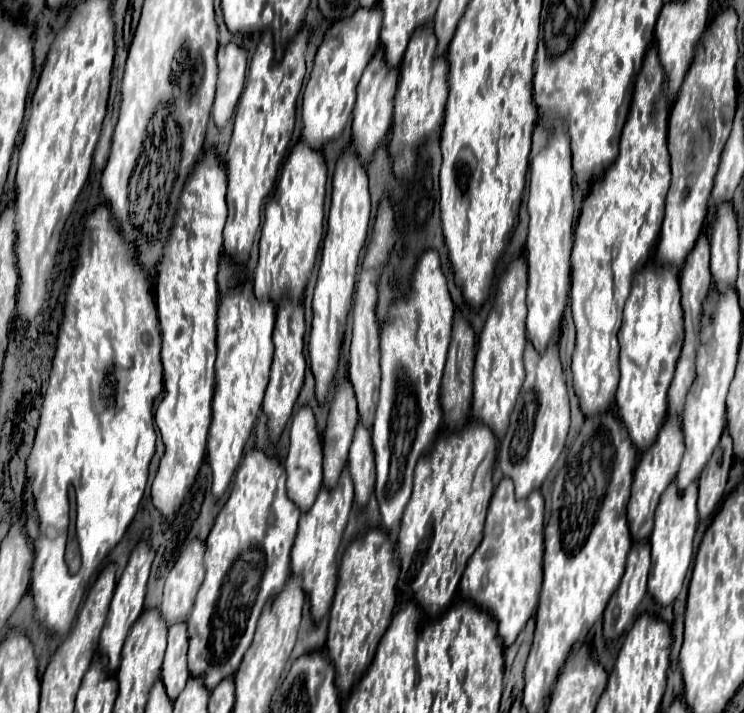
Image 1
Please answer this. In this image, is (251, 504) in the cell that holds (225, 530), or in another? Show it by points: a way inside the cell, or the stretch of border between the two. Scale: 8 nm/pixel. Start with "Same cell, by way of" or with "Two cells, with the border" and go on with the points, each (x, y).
Same cell, by way of (240, 548)

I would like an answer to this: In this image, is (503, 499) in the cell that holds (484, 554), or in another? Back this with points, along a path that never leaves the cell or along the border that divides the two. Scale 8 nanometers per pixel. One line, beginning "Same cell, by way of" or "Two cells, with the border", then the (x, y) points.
Same cell, by way of (498, 527)

